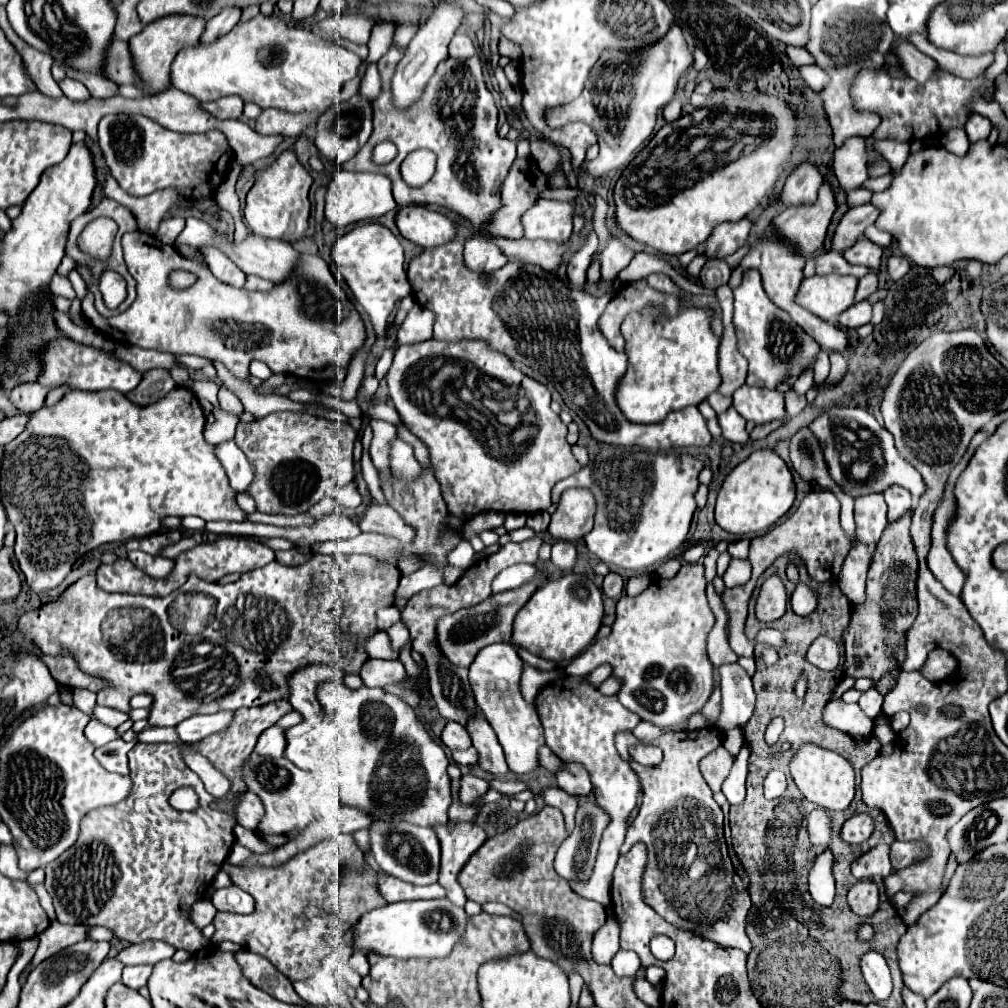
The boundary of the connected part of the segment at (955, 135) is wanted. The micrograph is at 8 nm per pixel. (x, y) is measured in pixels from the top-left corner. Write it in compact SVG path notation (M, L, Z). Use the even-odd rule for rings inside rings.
M959 128L957 132L949 132L949 136L941 138L941 146L947 148L949 152L953 152L955 156L965 156L969 152L969 140L963 128Z

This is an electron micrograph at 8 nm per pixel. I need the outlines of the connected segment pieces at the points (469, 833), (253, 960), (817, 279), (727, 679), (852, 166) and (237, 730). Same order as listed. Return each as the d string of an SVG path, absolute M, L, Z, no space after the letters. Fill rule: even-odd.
M461 824L461 826L445 826L435 828L439 840L441 840L441 876L439 884L447 890L447 898L455 904L465 906L467 898L465 892L457 880L463 866L469 862L469 858L481 848L481 844L487 840L485 832L475 824Z
M239 950L235 954L235 960L239 962L243 974L249 978L249 982L267 994L273 994L277 1000L287 1002L287 1004L305 1004L297 992L293 990L291 982L263 956L249 952L249 950Z
M811 276L803 278L795 302L825 322L833 322L845 312L855 298L855 276Z
M723 664L717 668L719 678L721 678L721 716L717 720L717 728L721 732L733 728L733 726L743 726L751 714L753 714L753 704L755 704L755 692L751 684L751 676L737 664Z
M865 138L847 140L841 148L835 150L833 160L835 176L845 192L861 188L867 180L867 164L865 164Z
M281 702L281 704L267 704L265 708L239 708L235 714L233 714L233 720L231 724L223 730L223 732L217 732L217 734L211 734L207 736L205 740L197 742L197 744L189 744L195 752L199 752L201 756L209 758L209 762L213 762L213 766L223 772L229 782L231 782L231 788L229 788L229 794L223 798L223 800L229 800L231 796L237 796L241 792L245 792L245 782L241 780L241 772L243 772L243 766L245 762L249 760L249 754L253 750L253 744L257 742L257 736L267 730L269 726L273 726L281 716L285 716L287 712L291 712L291 704L289 702Z

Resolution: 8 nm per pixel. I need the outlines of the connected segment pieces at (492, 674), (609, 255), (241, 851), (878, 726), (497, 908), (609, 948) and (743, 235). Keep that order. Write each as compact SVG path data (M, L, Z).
M491 644L485 646L469 666L469 682L475 692L477 706L483 710L485 720L491 724L505 750L509 770L525 778L539 766L539 750L545 746L545 736L537 712L533 712L533 706L525 702L519 692L521 670L523 660L511 644Z
M609 236L607 246L601 252L595 252L593 258L599 260L601 264L601 280L615 280L617 274L633 260L637 252L627 248L621 238Z
M235 844L233 850L231 850L231 854L229 854L229 858L227 858L227 862L229 864L243 864L249 856L253 856L253 852L249 848L245 848L241 844Z
M877 716L875 718L875 730L873 730L873 734L881 740L881 744L895 742L895 732L891 730L891 722L885 716Z
M487 902L487 904L483 904L483 910L489 912L489 914L503 914L503 916L511 916L511 918L515 918L515 920L519 920L519 922L523 920L519 912L511 910L511 908L505 906L505 904L499 904L499 902Z
M609 916L605 926L595 932L591 954L597 964L611 964L617 950L619 950L619 924L613 916Z
M743 218L737 222L723 222L713 230L709 240L697 246L697 252L707 254L709 258L723 258L727 254L733 254L749 240L751 228L753 228L753 222L749 218Z

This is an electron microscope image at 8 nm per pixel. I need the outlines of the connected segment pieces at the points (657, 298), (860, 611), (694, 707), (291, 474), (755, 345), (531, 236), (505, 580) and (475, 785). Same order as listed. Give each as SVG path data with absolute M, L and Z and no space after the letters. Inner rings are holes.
M641 278L637 282L623 284L617 290L617 294L611 298L611 302L607 304L603 316L599 318L599 330L617 352L625 350L625 340L621 336L621 330L619 330L623 318L631 310L641 310L649 302L653 302L653 304L663 304L665 302L665 308L669 310L669 316L673 316L679 310L679 306L683 304L683 298L679 298L675 294L659 292L659 290L651 288L645 278Z
M913 508L909 512L905 512L899 520L891 522L881 540L877 542L877 548L873 552L871 558L871 566L869 566L869 574L867 574L867 600L863 604L857 604L853 608L853 622L849 624L849 628L843 632L843 640L845 640L845 674L847 676L871 676L873 682L877 680L877 676L889 668L899 668L899 664L905 660L905 632L909 630L909 626L913 624L915 616L917 616L917 590L915 590L915 582L917 582L917 552L913 546L913 538L911 538L911 516L913 516ZM855 658L859 658L861 662L857 664Z
M683 564L675 578L671 580L653 580L645 592L637 598L621 596L617 602L617 616L611 626L611 634L603 640L591 644L585 652L575 656L567 664L565 674L569 676L587 676L601 664L611 664L613 674L623 680L619 690L619 700L625 708L637 712L641 720L653 722L663 728L687 726L689 718L697 714L709 700L715 686L715 666L707 656L707 636L715 626L715 616L709 608L705 594L703 564Z
M271 412L253 422L239 422L235 442L257 468L257 480L253 480L253 492L249 496L255 498L259 512L307 512L325 496L327 484L349 484L353 480L355 438L357 432L351 424L337 424L329 418L301 412Z
M745 272L741 284L733 290L735 294L735 316L733 326L737 334L737 350L749 362L747 384L761 388L775 388L789 382L789 378L799 378L809 366L815 364L821 346L811 338L799 324L791 320L787 312L777 308L763 290L759 272Z
M539 198L523 216L523 232L527 240L567 242L573 230L573 204Z
M515 564L511 568L505 568L497 578L493 580L493 594L507 592L507 590L517 590L523 584L539 580L539 572L533 564Z
M463 776L461 778L461 790L459 790L459 798L463 804L475 804L481 796L485 796L489 790L489 782L477 776Z

